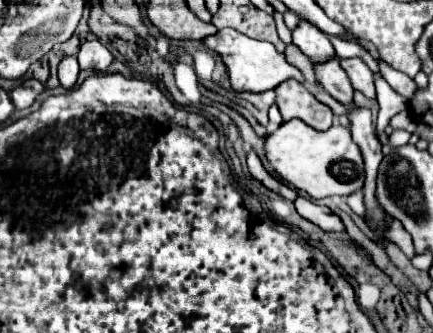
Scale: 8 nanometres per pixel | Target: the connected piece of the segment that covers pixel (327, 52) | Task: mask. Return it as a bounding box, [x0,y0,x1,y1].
[292,21,336,61]

